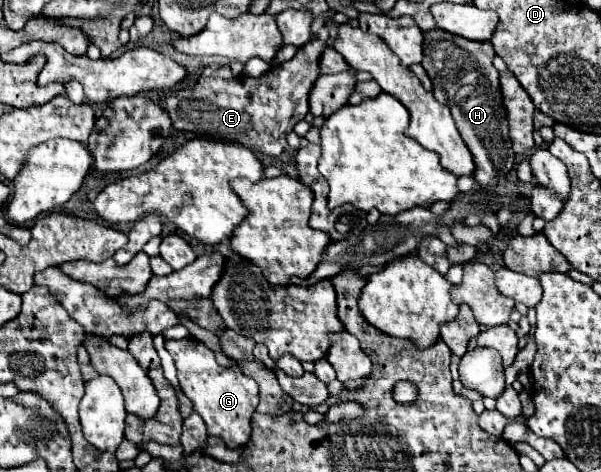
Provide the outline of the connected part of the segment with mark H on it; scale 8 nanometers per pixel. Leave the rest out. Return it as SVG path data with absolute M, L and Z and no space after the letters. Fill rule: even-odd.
M439 28L425 34L425 56L421 64L433 82L435 98L449 106L459 134L473 154L473 176L481 186L493 186L493 178L507 174L515 164L515 152L509 142L509 118L503 108L499 72L493 66L493 58L495 50L489 42L457 38Z

